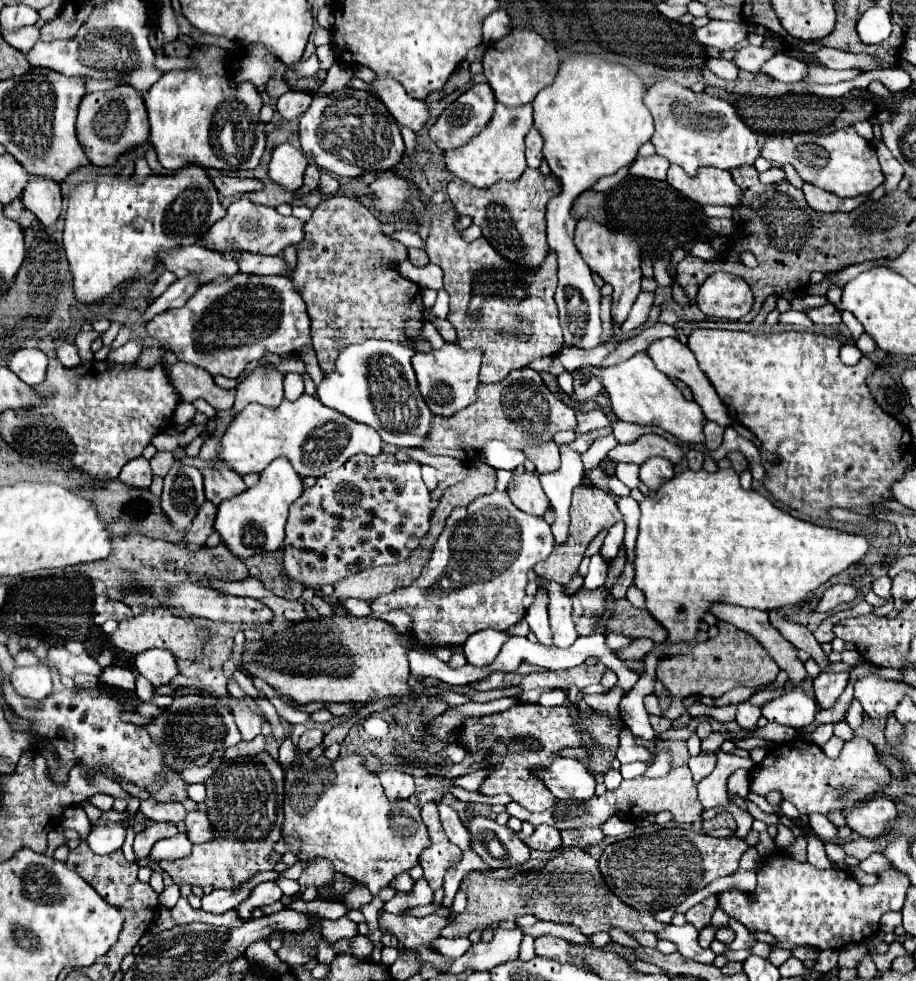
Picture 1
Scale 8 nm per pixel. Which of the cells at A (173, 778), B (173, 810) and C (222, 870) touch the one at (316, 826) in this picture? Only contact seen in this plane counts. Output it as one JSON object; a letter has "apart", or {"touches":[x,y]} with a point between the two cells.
{"A":"apart","B":"apart","C":{"touches":[283,815]}}

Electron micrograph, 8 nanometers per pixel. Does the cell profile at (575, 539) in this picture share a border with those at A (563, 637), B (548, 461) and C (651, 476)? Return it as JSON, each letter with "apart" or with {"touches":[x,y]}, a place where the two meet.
{"A":{"touches":[556,581]},"B":"apart","C":"apart"}

